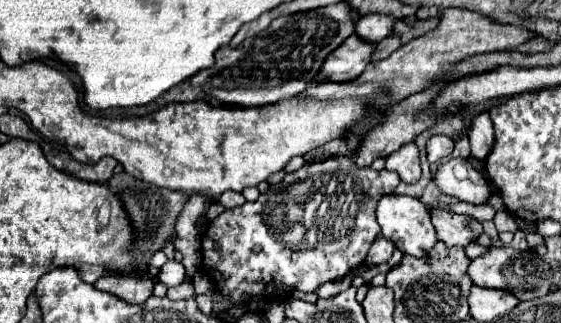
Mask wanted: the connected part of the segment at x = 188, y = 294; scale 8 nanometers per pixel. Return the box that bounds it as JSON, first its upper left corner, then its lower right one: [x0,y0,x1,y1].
[167,280,195,300]

